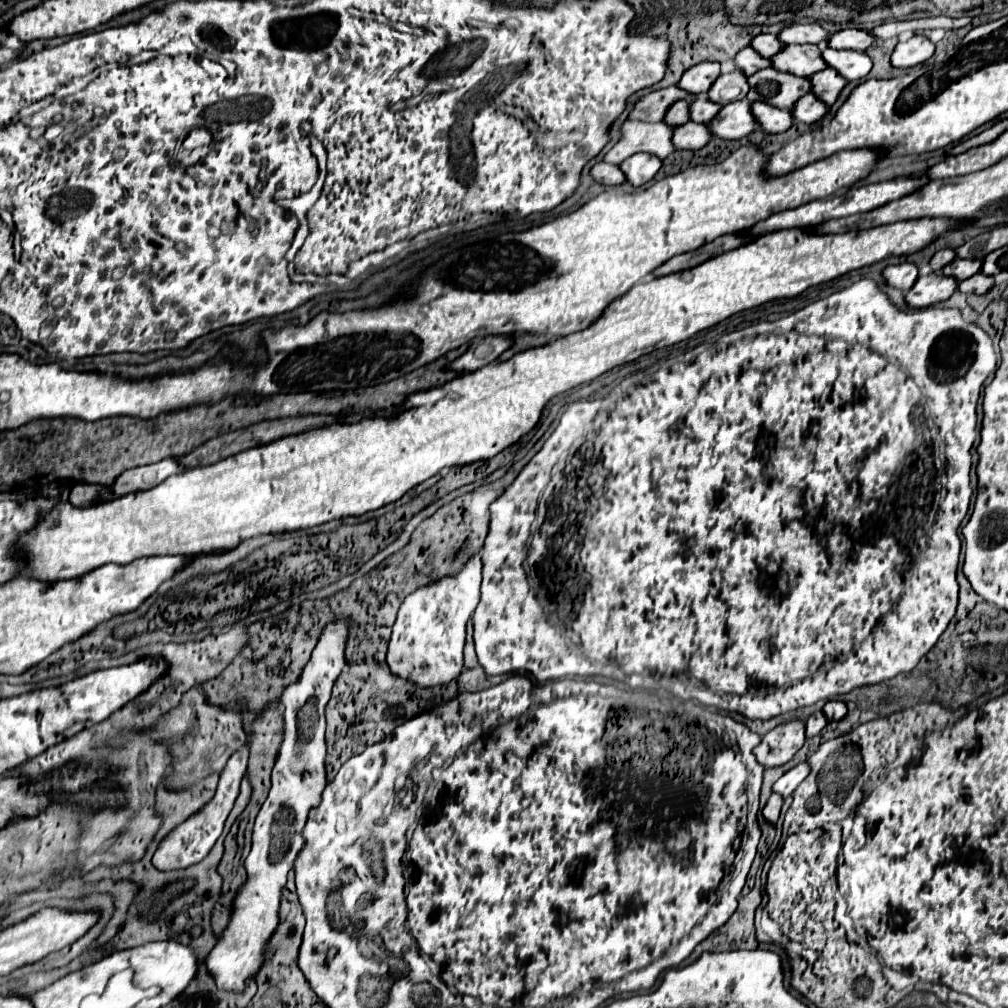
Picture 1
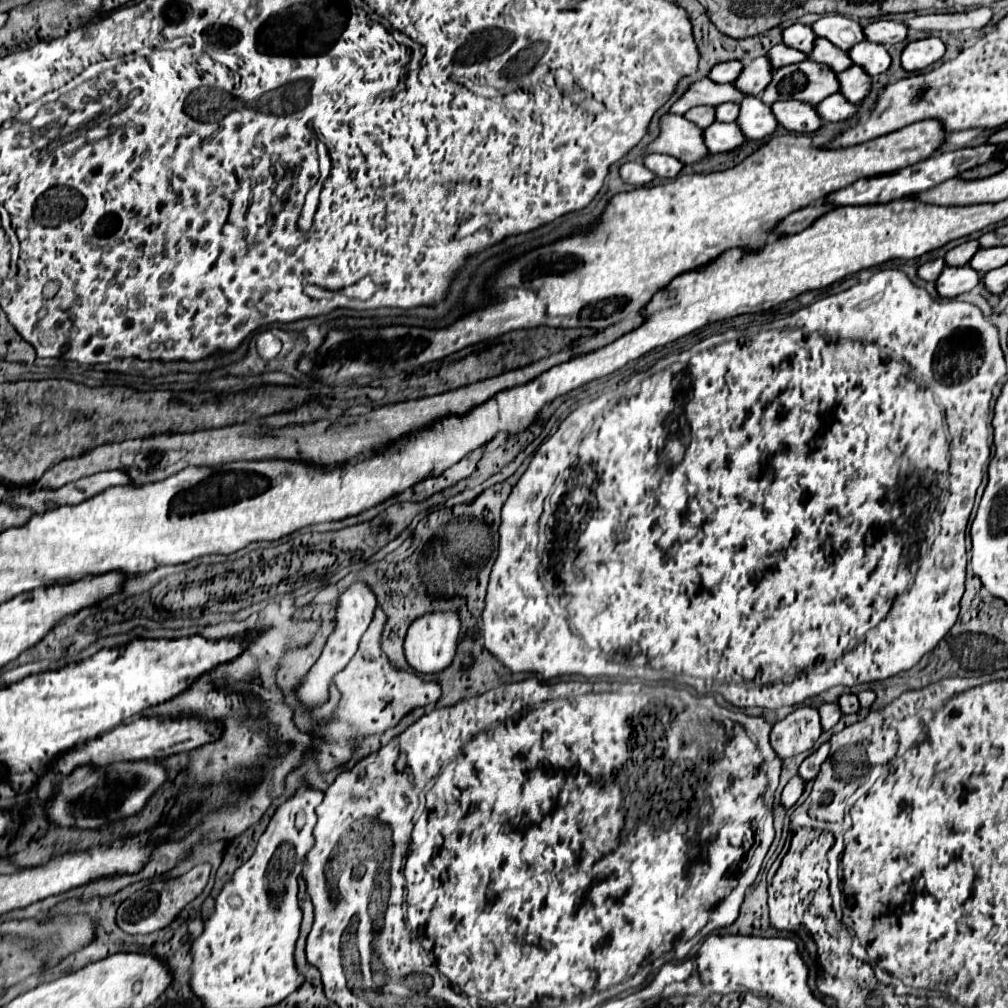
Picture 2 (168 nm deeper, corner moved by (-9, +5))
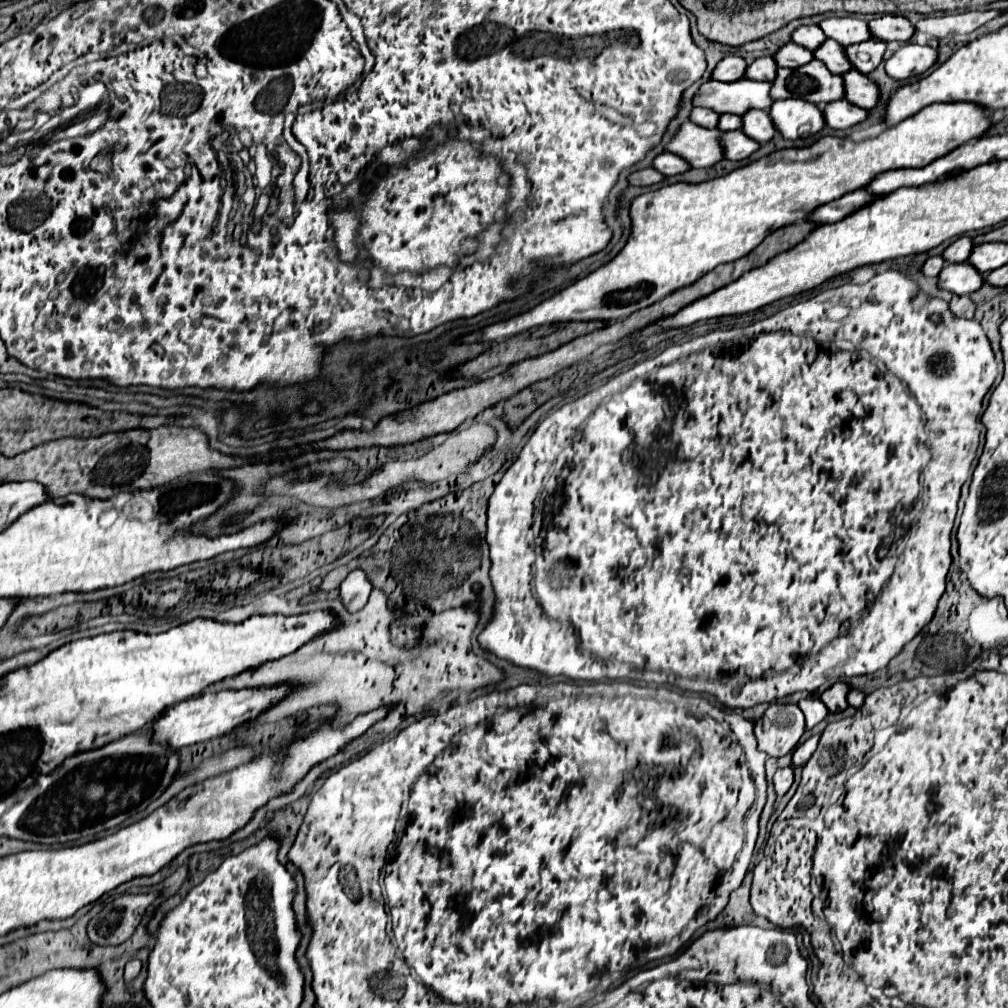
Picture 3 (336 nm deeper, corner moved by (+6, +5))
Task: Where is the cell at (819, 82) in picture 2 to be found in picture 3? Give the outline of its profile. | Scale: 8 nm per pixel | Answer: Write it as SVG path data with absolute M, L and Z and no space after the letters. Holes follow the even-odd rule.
M818 59L798 69L778 69L778 75L772 83L772 99L798 99L798 97L818 107L824 107L830 101L838 101L844 97L844 79L840 75L832 75L828 67Z

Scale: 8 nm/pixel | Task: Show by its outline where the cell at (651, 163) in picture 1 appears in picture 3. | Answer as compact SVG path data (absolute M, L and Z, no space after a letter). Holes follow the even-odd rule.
M662 153L654 159L654 167L660 169L664 175L678 175L678 173L686 173L690 167L690 163L686 159L682 159L680 155L674 153Z

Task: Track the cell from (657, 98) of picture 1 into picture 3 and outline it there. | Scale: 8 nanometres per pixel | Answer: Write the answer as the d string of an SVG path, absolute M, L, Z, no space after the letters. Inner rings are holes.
M740 79L732 83L708 81L700 87L698 95L694 97L694 105L712 109L720 115L722 113L744 115L750 109L768 111L774 103L770 97L770 87L772 83L752 79Z

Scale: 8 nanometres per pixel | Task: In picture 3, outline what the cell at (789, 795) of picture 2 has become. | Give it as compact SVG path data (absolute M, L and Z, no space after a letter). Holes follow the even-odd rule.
M792 767L778 769L778 771L774 773L774 789L776 789L776 795L782 797L782 795L790 789L792 781L794 781L794 779L792 779Z

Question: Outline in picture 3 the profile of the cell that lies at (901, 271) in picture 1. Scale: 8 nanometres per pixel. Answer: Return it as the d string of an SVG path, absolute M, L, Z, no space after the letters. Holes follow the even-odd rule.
M930 257L930 259L924 263L922 271L924 271L926 277L938 277L940 271L942 271L942 267L944 267L944 259L942 259L942 257Z

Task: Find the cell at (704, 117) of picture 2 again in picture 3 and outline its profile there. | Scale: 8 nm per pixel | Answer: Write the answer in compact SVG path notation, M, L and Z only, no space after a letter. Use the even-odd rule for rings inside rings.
M696 107L690 115L690 121L700 125L700 127L706 127L706 129L716 129L718 127L718 119L720 115L714 113L712 109L702 109L702 107Z

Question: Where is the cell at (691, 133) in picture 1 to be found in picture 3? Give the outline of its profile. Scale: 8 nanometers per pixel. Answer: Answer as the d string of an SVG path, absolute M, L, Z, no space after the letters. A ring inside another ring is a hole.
M728 131L724 133L724 149L728 159L742 161L742 159L748 159L752 153L756 153L760 149L760 143L756 143L742 131Z

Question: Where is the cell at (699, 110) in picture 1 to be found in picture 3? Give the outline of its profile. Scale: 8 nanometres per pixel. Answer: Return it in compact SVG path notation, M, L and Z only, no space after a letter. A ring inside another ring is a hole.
M722 115L720 117L722 131L736 131L740 127L742 127L742 117L738 117L738 115Z

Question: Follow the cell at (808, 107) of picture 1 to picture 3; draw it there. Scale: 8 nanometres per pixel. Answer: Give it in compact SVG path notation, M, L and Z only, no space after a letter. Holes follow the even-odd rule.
M840 99L836 103L828 103L824 107L824 115L826 115L826 123L832 129L850 129L858 123L862 123L868 117L868 111L848 103L846 99Z

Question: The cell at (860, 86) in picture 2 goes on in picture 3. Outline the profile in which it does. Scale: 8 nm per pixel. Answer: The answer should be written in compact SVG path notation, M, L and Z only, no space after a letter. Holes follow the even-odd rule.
M858 69L848 71L844 77L846 87L846 99L854 105L860 105L862 109L874 109L880 99L880 87L874 79L860 73Z

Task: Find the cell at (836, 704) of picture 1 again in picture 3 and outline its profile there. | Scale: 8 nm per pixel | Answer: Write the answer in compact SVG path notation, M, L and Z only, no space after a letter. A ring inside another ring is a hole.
M834 683L830 689L826 689L820 699L824 701L824 705L830 709L830 713L840 713L848 707L848 701L846 701L846 695L850 691L850 685L848 683Z

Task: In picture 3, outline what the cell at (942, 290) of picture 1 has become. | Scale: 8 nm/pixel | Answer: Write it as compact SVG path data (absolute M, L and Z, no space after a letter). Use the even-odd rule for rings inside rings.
M954 263L954 265L944 265L938 285L942 289L952 291L954 295L968 295L974 293L982 287L984 277L970 265L970 263Z

